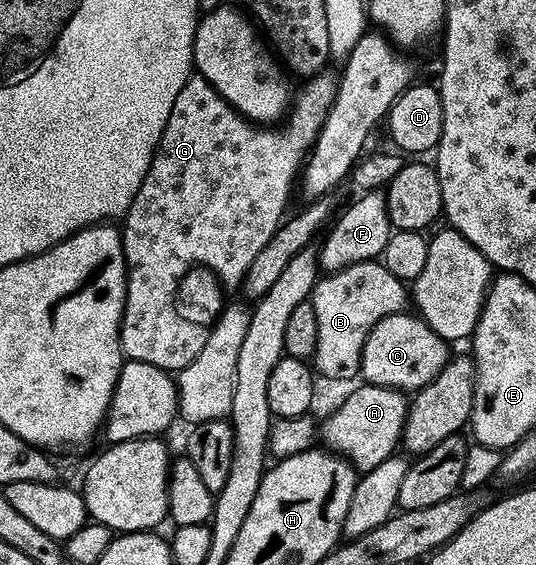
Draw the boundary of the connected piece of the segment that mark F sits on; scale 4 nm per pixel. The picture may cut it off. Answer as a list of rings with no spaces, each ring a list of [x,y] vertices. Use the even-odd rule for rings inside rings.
[[[383,190],[368,191],[353,200],[353,203],[344,212],[342,212],[343,210],[339,212],[340,220],[338,220],[338,215],[335,222],[327,228],[329,231],[328,236],[324,239],[324,244],[319,244],[318,263],[325,272],[331,273],[355,263],[379,260],[383,256],[388,239],[394,233],[388,216],[388,196]]]

